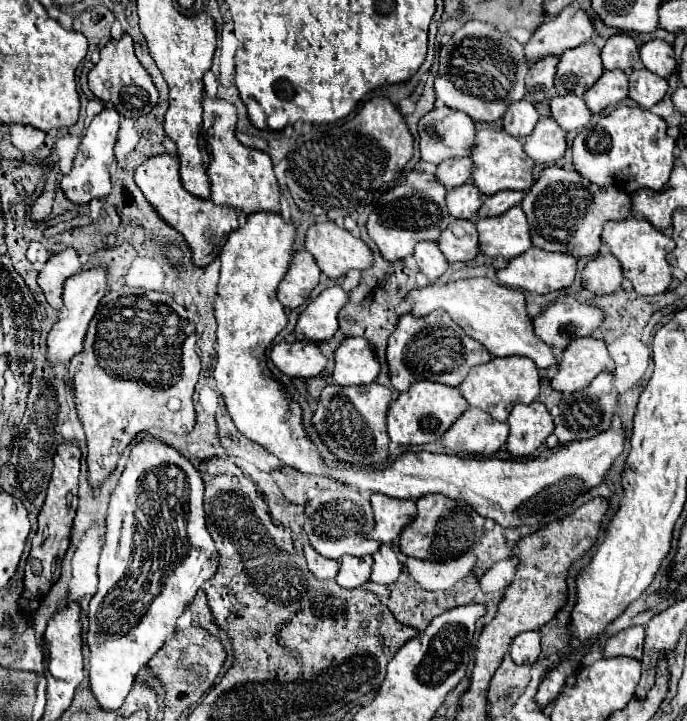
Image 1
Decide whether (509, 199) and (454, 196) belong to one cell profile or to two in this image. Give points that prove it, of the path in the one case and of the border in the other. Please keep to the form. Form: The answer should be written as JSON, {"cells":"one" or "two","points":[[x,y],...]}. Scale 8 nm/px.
{"cells":"two","points":[[476,218],[478,210],[481,210],[481,207],[484,205],[484,197]]}

